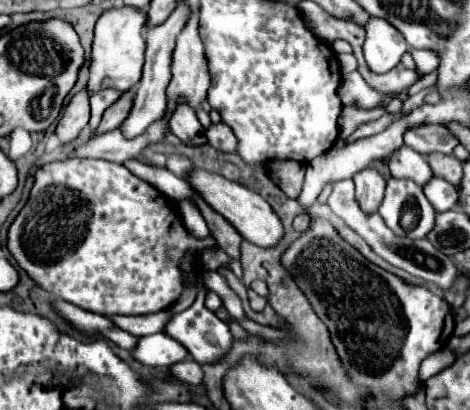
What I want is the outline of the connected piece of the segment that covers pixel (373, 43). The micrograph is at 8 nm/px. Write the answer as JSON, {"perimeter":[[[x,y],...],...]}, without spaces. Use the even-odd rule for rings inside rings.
{"perimeter":[[[371,17],[365,25],[365,33],[363,53],[367,65],[375,73],[387,73],[393,69],[401,61],[401,55],[407,51],[407,41],[403,35],[385,19]]]}

